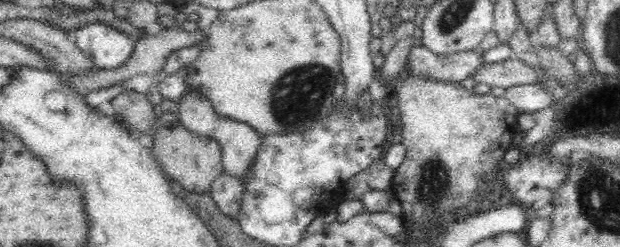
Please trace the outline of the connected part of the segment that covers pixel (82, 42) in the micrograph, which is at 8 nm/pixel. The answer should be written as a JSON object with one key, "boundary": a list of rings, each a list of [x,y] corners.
{"boundary":[[[93,22],[75,29],[75,45],[97,69],[117,69],[133,53],[135,42],[114,27]]]}

